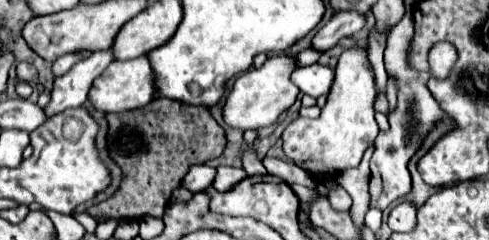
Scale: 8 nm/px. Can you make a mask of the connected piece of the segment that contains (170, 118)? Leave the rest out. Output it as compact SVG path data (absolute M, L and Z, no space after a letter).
M158 97L146 107L134 111L108 113L108 123L110 157L122 167L124 181L114 197L88 209L88 213L98 217L100 221L108 221L112 217L162 217L172 197L172 191L182 185L182 179L188 169L192 165L200 165L208 159L220 157L226 147L226 133L214 121L206 107L186 105L174 99Z

